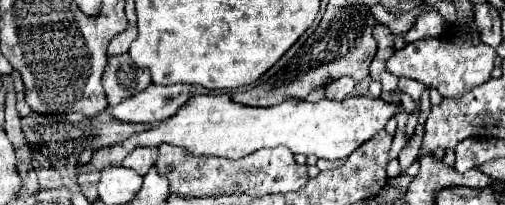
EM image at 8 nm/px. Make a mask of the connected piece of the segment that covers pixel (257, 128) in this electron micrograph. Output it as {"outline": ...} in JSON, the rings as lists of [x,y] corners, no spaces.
{"outline":[[[197,94],[191,96],[171,118],[161,120],[157,126],[133,134],[121,144],[99,148],[87,166],[79,170],[101,170],[111,164],[121,164],[123,158],[139,146],[159,146],[163,142],[175,144],[197,156],[217,156],[217,158],[243,158],[261,148],[287,146],[293,154],[313,154],[325,160],[343,160],[363,142],[385,128],[387,120],[397,114],[397,106],[381,98],[349,96],[341,102],[323,98],[317,102],[307,102],[299,98],[289,98],[271,108],[251,108],[233,102],[227,94]]]}

